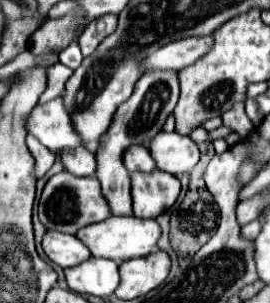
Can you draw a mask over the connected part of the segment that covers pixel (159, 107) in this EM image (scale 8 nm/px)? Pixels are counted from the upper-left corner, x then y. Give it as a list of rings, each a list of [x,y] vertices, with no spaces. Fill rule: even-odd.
[[[147,71],[137,81],[133,95],[115,111],[107,133],[103,133],[97,149],[97,179],[101,181],[101,191],[115,215],[131,213],[131,175],[125,169],[123,151],[135,143],[149,145],[149,141],[163,129],[167,115],[173,113],[177,99],[179,83],[175,71]]]

